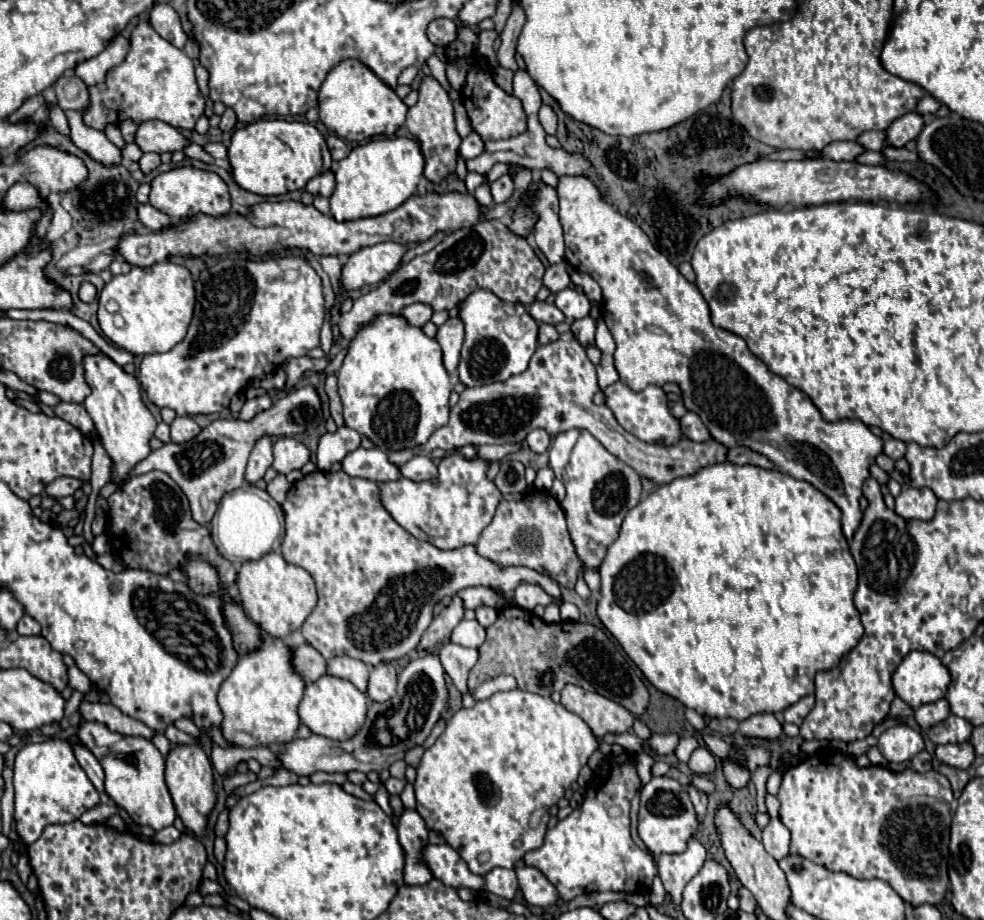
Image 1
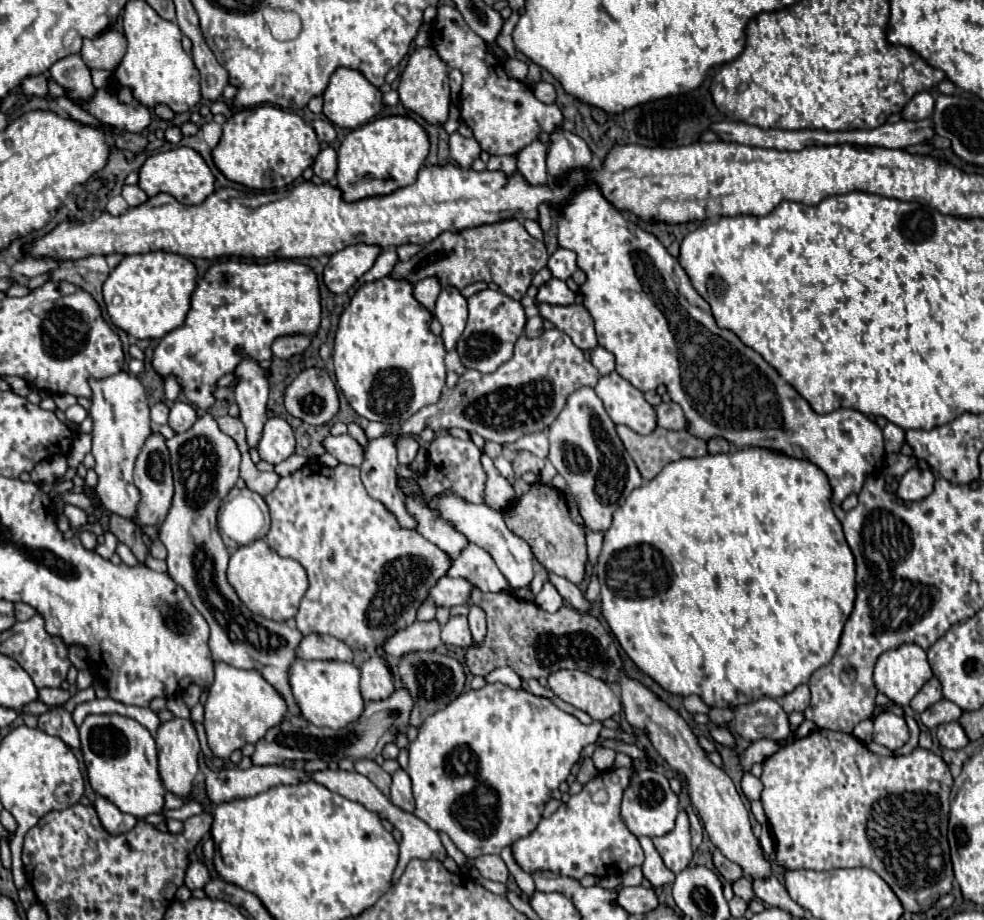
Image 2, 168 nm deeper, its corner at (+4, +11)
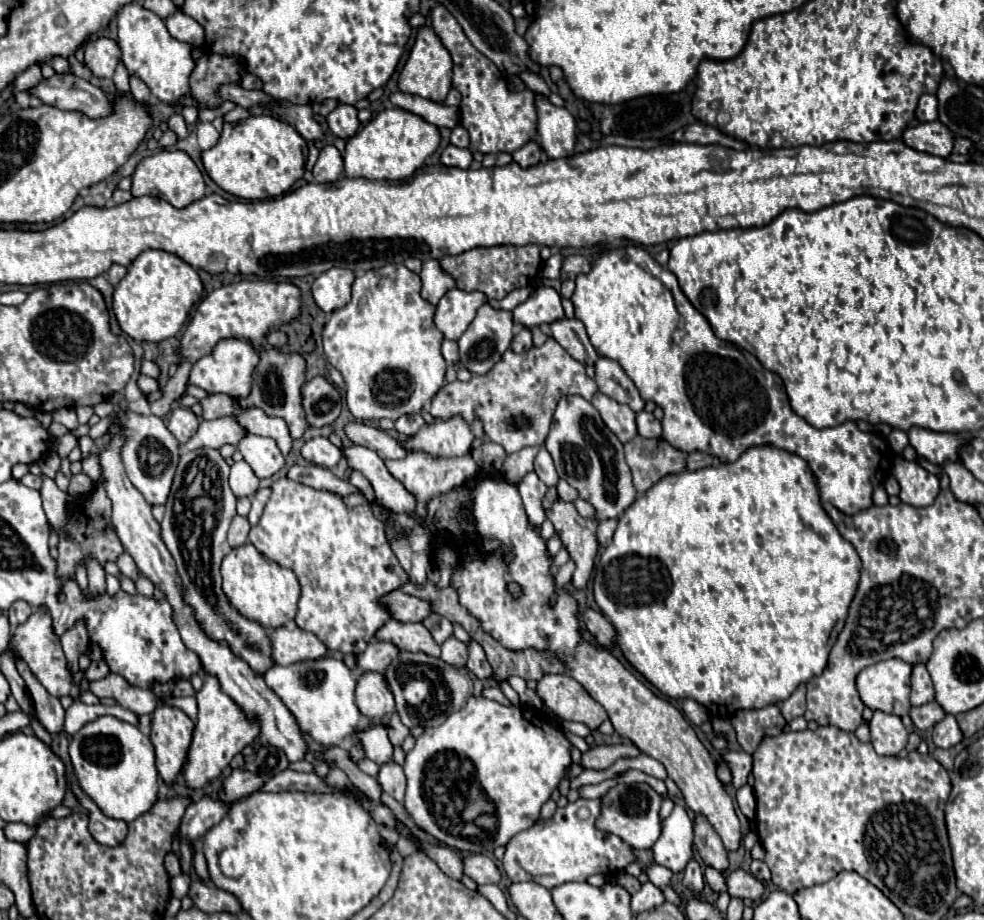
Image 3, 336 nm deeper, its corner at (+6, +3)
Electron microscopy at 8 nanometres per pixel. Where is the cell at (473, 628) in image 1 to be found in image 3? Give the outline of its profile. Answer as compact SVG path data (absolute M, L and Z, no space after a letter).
M450 637L442 643L442 655L440 659L448 665L456 665L456 667L464 667L468 661L468 647L458 641L456 637Z

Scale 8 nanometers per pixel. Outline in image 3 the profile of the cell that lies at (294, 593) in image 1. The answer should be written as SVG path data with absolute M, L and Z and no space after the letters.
M252 543L232 549L222 561L222 591L226 593L232 607L238 609L250 621L264 625L266 629L276 629L286 625L296 615L296 603L300 597L300 583L296 575L280 567L276 561L264 557Z

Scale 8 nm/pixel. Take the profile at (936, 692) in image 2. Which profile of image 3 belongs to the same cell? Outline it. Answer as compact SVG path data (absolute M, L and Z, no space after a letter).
M916 663L912 667L912 677L910 677L910 701L912 705L924 705L934 699L934 685L930 679L930 673L924 663Z

